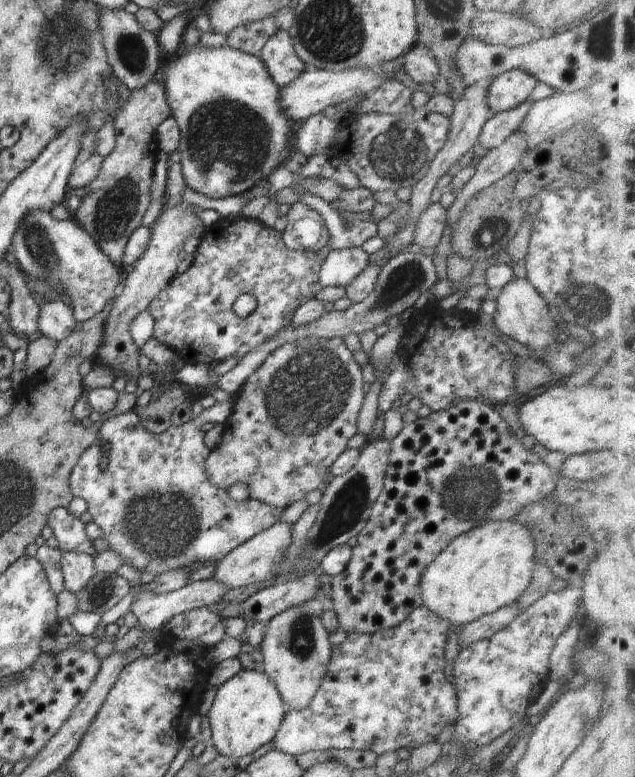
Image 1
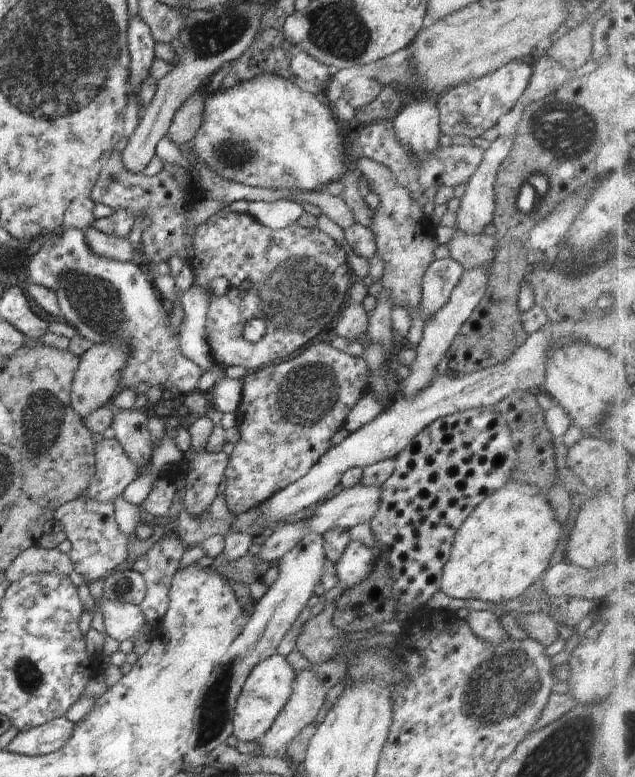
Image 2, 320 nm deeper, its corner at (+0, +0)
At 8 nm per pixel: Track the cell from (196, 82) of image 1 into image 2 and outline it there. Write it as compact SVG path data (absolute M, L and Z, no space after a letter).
M259 76L251 81L238 81L230 90L220 88L214 97L204 96L203 123L191 140L194 152L222 178L258 188L295 188L302 192L322 191L328 182L340 181L350 159L347 145L339 133L332 111L325 100L302 92L291 80L278 76Z

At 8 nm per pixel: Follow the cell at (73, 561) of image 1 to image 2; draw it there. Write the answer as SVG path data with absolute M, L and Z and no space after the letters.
M104 596L100 602L100 612L106 628L105 635L122 642L122 640L132 640L138 630L144 628L147 623L146 617L139 605L109 601Z

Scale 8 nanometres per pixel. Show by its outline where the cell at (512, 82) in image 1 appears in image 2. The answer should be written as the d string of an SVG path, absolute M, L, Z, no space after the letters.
M512 61L482 78L452 87L435 99L439 112L439 127L448 136L462 134L468 138L491 136L498 118L514 108L528 86L532 67L523 61Z

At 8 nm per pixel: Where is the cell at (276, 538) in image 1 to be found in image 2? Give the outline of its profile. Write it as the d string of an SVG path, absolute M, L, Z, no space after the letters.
M358 483L317 505L308 519L309 532L324 534L331 528L349 530L362 522L369 522L381 503L381 488Z

